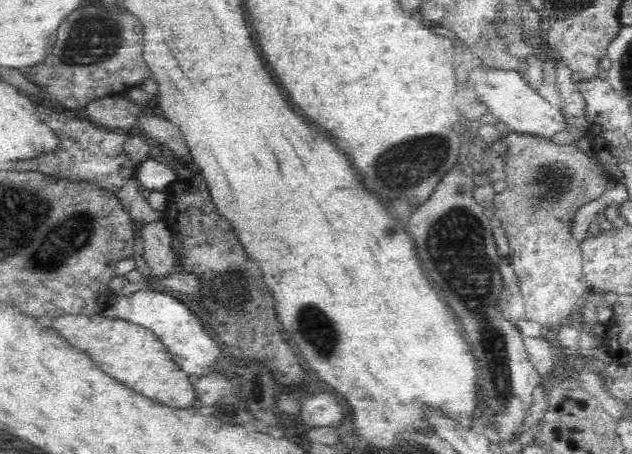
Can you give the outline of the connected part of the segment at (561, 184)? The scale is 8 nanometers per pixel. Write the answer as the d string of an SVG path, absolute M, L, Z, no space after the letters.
M500 132L500 141L506 144L505 163L506 188L495 194L492 210L501 221L509 243L509 258L512 258L514 272L519 278L519 287L525 302L526 319L539 322L548 332L568 322L569 314L578 300L587 294L586 277L582 268L582 253L579 243L572 237L570 226L575 212L584 204L596 200L608 190L609 179L604 177L597 160L588 152L574 150L572 146L552 146L544 138L518 136L515 132Z

